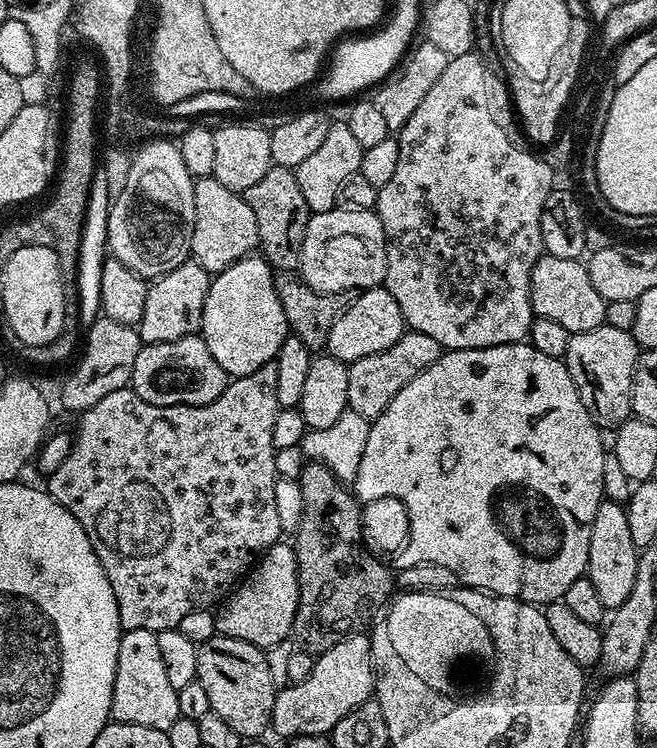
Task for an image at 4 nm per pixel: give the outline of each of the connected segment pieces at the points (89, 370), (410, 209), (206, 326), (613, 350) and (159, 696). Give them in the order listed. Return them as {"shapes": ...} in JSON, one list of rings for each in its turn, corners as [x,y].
{"shapes":[[[[101,315],[87,325],[86,339],[79,353],[80,361],[78,356],[75,361],[76,369],[69,374],[68,381],[60,388],[61,402],[73,414],[79,414],[94,406],[94,402],[106,398],[106,394],[114,394],[114,390],[129,387],[134,374],[134,358],[138,358],[140,347],[140,334],[133,325],[114,322],[110,317]]],[[[473,50],[466,54],[458,54],[449,59],[448,65],[438,77],[434,86],[430,87],[426,96],[419,102],[418,108],[405,124],[399,128],[398,167],[390,182],[378,189],[375,212],[382,222],[384,233],[388,239],[388,257],[386,258],[386,274],[383,287],[398,302],[398,310],[402,310],[405,325],[413,332],[421,332],[434,338],[441,349],[454,348],[489,348],[503,344],[518,344],[527,337],[534,319],[530,302],[530,274],[544,252],[542,242],[542,208],[546,206],[546,198],[554,190],[554,171],[535,152],[527,152],[519,148],[508,137],[508,132],[496,121],[492,113],[492,88],[488,85],[488,68],[484,60]]],[[[259,254],[243,256],[238,262],[234,262],[234,266],[215,273],[208,286],[199,335],[204,337],[206,346],[210,346],[210,354],[214,354],[218,366],[226,370],[229,378],[254,374],[254,370],[275,361],[282,342],[290,333],[288,319],[282,310],[282,302],[274,286],[274,269],[263,256]]],[[[602,323],[594,330],[582,330],[573,332],[570,338],[570,346],[566,346],[566,354],[562,358],[565,366],[570,370],[570,378],[574,386],[578,386],[578,394],[586,406],[586,410],[599,424],[601,429],[615,430],[632,416],[630,406],[630,390],[634,382],[634,366],[638,355],[638,345],[631,332],[626,330],[614,330],[614,326]]],[[[132,630],[121,635],[118,650],[118,670],[115,671],[111,717],[117,723],[149,726],[159,732],[168,731],[180,716],[178,691],[172,688],[162,663],[157,633]]]]}

